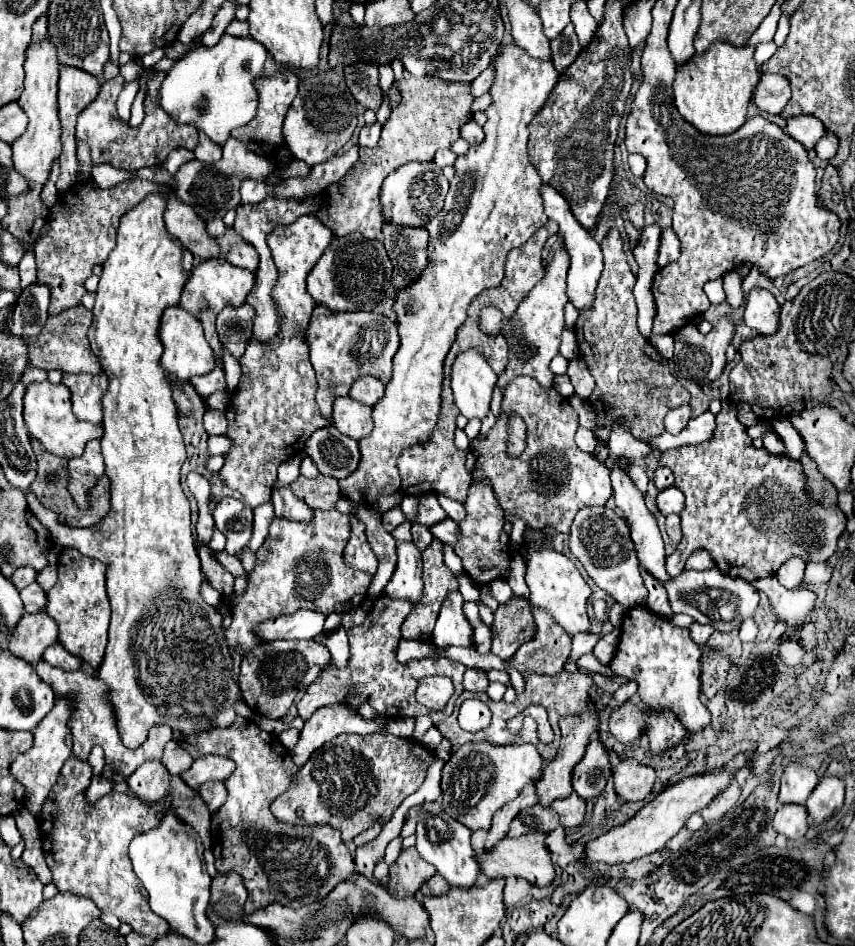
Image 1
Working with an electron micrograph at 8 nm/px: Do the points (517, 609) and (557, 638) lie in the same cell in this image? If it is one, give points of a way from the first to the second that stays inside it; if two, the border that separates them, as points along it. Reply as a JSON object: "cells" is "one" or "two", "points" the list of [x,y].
{"cells":"two","points":[[508,660],[515,655],[517,649],[524,642],[532,640],[537,632],[536,623],[533,615],[531,615],[528,602]]}

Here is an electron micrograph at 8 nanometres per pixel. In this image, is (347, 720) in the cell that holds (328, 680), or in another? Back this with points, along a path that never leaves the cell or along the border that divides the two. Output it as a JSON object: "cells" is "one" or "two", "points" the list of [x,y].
{"cells":"two","points":[[304,721],[307,721],[317,709],[336,704],[345,704],[346,708],[349,708],[353,713],[359,714]]}

